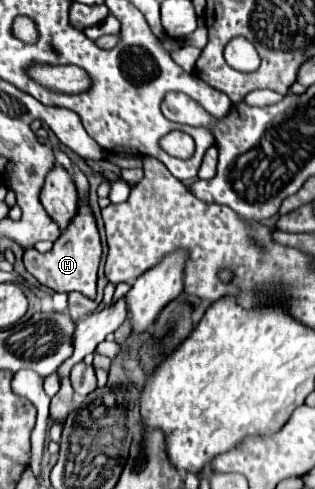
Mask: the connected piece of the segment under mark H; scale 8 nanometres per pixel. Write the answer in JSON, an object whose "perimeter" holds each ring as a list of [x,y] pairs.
{"perimeter":[[[79,202],[79,212],[73,218],[71,226],[61,232],[59,240],[53,244],[51,252],[37,252],[35,248],[27,250],[23,256],[25,268],[33,274],[43,286],[55,292],[77,290],[85,296],[97,296],[97,268],[101,260],[101,240],[95,226],[95,218],[85,202]]]}

